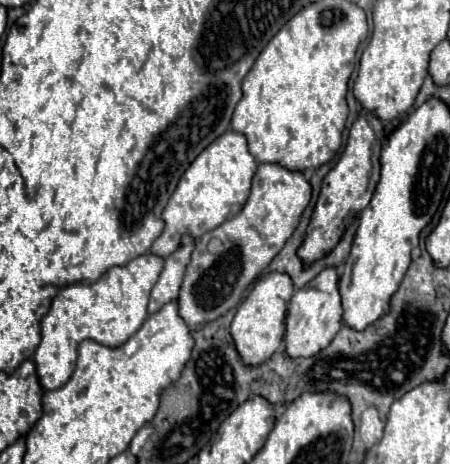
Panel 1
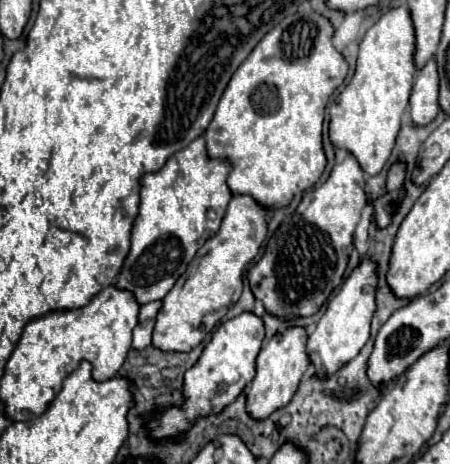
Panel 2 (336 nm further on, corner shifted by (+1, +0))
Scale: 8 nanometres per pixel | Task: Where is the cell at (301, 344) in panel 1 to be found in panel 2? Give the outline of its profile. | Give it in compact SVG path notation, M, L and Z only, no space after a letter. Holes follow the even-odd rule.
M301 326L287 328L283 334L275 334L271 340L267 340L255 360L257 374L247 390L247 414L255 420L269 418L275 410L283 408L295 394L299 380L303 372L309 366L307 354L305 354L305 342L307 342L307 330Z

